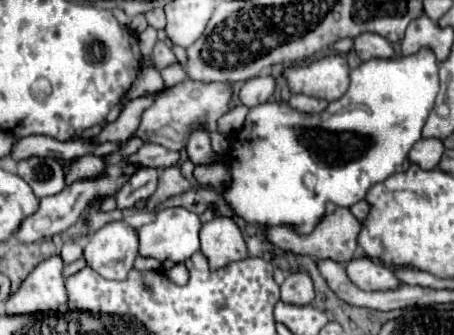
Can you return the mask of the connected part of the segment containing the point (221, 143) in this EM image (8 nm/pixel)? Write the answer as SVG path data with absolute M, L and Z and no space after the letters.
M186 79L174 87L166 87L156 95L154 103L148 109L144 109L140 127L136 129L134 137L138 137L146 143L158 143L170 151L180 151L180 149L184 149L184 145L188 141L190 129L196 123L204 123L204 127L210 131L210 137L212 137L212 149L216 153L224 155L230 149L230 143L228 143L226 135L216 131L216 119L230 109L230 95L232 95L232 85L228 85L228 83L204 85L204 83Z

